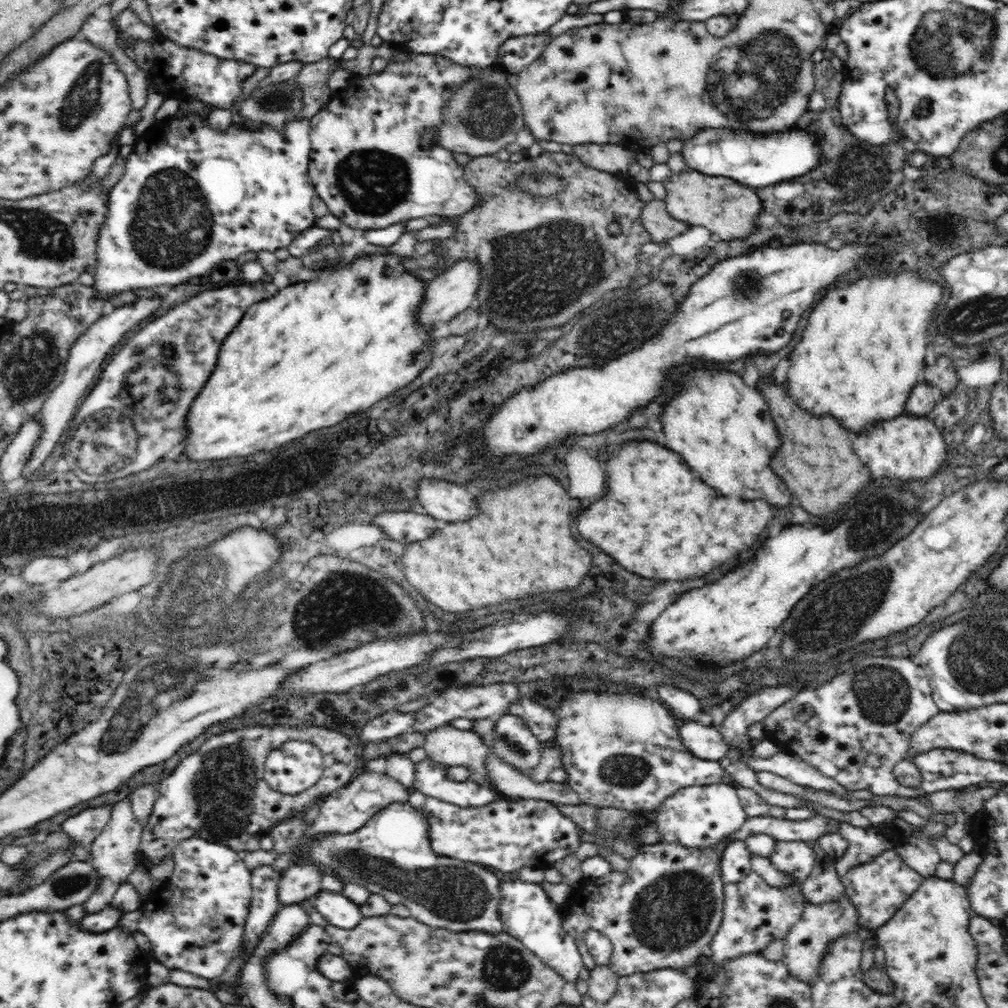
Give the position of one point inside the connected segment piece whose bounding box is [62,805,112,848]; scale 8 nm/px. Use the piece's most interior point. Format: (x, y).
(83, 828)

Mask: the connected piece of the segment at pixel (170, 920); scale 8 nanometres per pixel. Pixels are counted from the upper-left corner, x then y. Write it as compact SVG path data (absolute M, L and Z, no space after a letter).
M198 837L185 838L173 848L170 855L174 861L174 870L168 880L156 886L136 910L124 913L117 928L124 932L140 931L145 934L152 945L150 950L155 960L165 967L217 981L241 946L251 901L251 870L243 861L242 851L234 845L224 846Z

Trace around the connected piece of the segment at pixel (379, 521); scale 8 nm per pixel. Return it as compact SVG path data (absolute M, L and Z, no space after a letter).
M386 511L374 518L374 525L380 527L388 537L408 544L420 542L438 528L441 522L430 515L413 511Z

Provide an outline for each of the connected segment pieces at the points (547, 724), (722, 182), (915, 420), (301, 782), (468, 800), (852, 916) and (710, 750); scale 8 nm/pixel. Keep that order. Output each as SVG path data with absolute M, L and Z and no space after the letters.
M521 696L520 701L508 708L508 716L522 717L527 727L540 739L540 742L548 742L556 736L558 717L550 708L540 706L526 696Z
M690 168L681 174L672 173L662 183L666 189L664 202L668 213L690 226L706 227L722 240L746 238L756 228L756 216L762 212L762 204L756 192L748 186L740 186L730 178L704 175Z
M906 412L890 420L874 422L874 426L868 428L868 434L856 436L852 444L860 460L872 470L874 478L897 478L906 483L928 480L938 474L946 460L946 440L936 423L926 416L910 416Z
M288 741L267 756L264 779L272 789L295 795L316 785L323 770L323 756L317 746Z
M428 757L415 764L415 782L407 790L408 794L420 791L428 797L460 807L484 806L500 798L490 786L473 780L456 782L448 779L448 768Z
M847 895L842 896L836 902L826 902L824 904L807 903L804 906L802 917L789 930L787 937L784 939L784 954L782 961L786 963L788 971L800 981L811 984L817 979L817 972L825 953L825 948L838 937L846 936L848 933L858 933L864 941L863 947L876 948L879 945L876 937L876 930L859 926L856 909L849 901Z
M698 721L680 723L679 739L692 756L704 760L720 762L720 759L729 751L720 731L715 726L705 726Z

